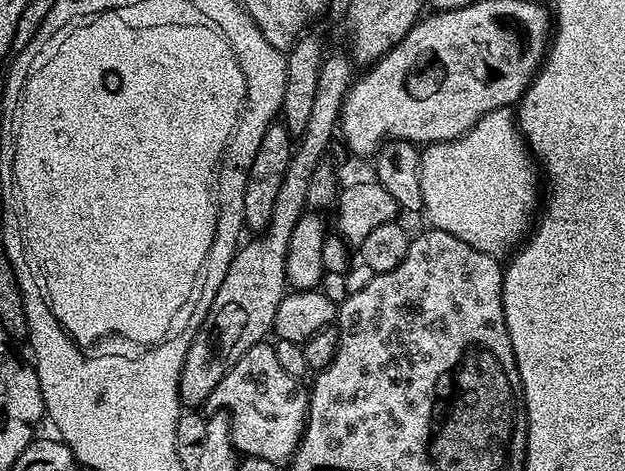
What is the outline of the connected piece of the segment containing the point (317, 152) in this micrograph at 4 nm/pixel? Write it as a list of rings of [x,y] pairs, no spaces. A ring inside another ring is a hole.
[[[345,51],[322,61],[316,78],[316,98],[312,98],[312,111],[308,123],[304,125],[304,134],[296,138],[290,153],[288,170],[284,170],[284,182],[280,182],[280,191],[276,194],[276,203],[272,209],[272,220],[263,232],[257,233],[254,240],[247,239],[232,258],[220,290],[204,318],[202,327],[193,333],[190,345],[180,370],[178,397],[190,410],[201,409],[209,401],[212,390],[220,386],[220,378],[244,358],[252,346],[263,343],[271,335],[276,318],[276,306],[280,306],[288,291],[286,282],[286,255],[292,230],[300,218],[307,215],[306,199],[308,186],[312,182],[312,173],[316,166],[327,159],[330,139],[336,136],[340,124],[342,103],[346,100],[354,73],[352,61]]]

